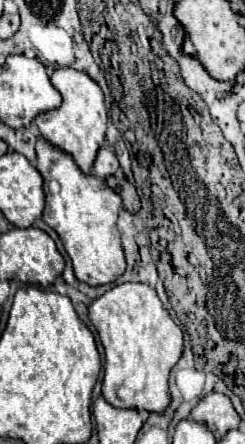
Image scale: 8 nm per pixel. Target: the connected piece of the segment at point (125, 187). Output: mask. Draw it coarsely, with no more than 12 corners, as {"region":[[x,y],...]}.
{"region":[[130,182],[120,184],[124,210],[136,214],[140,198]]}

